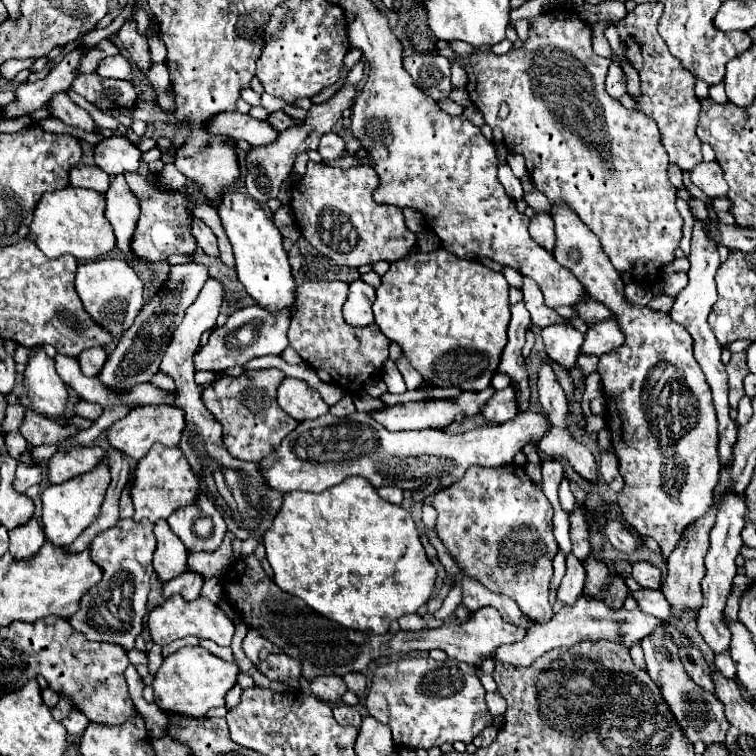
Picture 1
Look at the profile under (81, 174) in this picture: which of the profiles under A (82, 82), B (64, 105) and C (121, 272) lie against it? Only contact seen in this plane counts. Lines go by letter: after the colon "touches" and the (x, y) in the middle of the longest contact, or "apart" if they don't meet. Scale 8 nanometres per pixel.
A: apart
B: apart
C: apart

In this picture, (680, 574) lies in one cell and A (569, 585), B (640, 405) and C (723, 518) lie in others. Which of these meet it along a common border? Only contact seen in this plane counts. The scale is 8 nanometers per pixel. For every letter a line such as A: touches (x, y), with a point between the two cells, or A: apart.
A: apart
B: touches (704, 516)
C: touches (705, 556)

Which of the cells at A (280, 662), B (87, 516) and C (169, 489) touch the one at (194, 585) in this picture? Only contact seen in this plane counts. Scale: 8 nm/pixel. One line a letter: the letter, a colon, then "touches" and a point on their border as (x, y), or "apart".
A: apart
B: apart
C: apart

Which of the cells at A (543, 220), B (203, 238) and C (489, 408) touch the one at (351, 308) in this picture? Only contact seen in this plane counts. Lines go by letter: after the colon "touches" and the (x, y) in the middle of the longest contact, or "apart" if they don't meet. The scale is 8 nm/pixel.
A: apart
B: apart
C: apart

